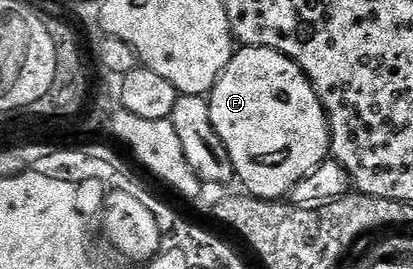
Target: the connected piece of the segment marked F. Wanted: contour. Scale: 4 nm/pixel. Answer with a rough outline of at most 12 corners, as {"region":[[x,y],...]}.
{"region":[[236,49],[213,128],[251,197],[286,199],[331,129],[289,56]]}

